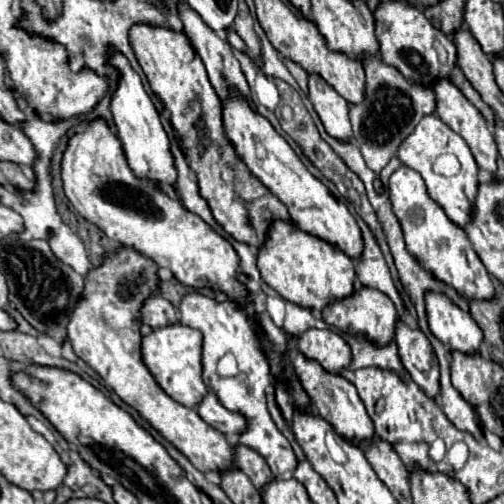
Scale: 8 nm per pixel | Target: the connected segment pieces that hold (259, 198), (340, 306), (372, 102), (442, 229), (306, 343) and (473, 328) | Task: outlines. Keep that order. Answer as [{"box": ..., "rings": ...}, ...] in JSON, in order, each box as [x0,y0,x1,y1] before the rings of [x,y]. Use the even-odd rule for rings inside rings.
[{"box":[128,24,290,248],"rings":[[[132,24],[128,36],[134,56],[150,82],[150,88],[172,112],[172,124],[186,146],[188,164],[198,176],[200,194],[210,204],[214,218],[236,240],[258,248],[266,238],[266,226],[276,218],[288,220],[290,216],[286,206],[276,196],[270,196],[270,190],[236,156],[234,146],[222,128],[220,98],[206,76],[206,68],[200,56],[194,52],[184,32],[170,28],[154,24]],[[198,140],[204,140],[204,152],[198,152]]]},{"box":[320,286,398,346],"rings":[[[364,286],[356,288],[350,296],[328,304],[320,314],[322,314],[322,320],[326,324],[336,326],[338,330],[344,330],[348,334],[366,332],[366,336],[370,336],[370,340],[374,340],[378,346],[394,340],[394,328],[396,328],[398,312],[396,312],[392,300],[388,296],[382,296],[382,292],[378,292],[374,288],[364,288]]]},{"box":[348,56,436,172],"rings":[[[380,56],[364,58],[362,66],[366,72],[366,92],[360,104],[348,104],[350,124],[366,166],[374,172],[380,172],[396,154],[398,144],[416,128],[418,120],[436,110],[434,92],[428,86],[410,84],[398,72],[398,68],[386,64],[384,60],[380,60]]]},{"box":[390,166,494,300],"rings":[[[400,166],[390,176],[390,200],[392,210],[404,230],[408,252],[414,254],[426,270],[430,270],[438,280],[458,290],[468,300],[484,300],[494,296],[494,282],[490,280],[484,264],[478,260],[466,232],[458,224],[454,224],[446,216],[442,206],[428,196],[426,184],[416,170]]]},{"box":[298,330,352,372],"rings":[[[308,330],[298,340],[298,350],[312,360],[318,360],[324,370],[340,372],[350,366],[352,350],[350,344],[332,330]]]},{"box":[424,292,482,354],"rings":[[[428,292],[424,296],[426,302],[426,316],[428,316],[428,326],[430,332],[444,344],[448,344],[450,350],[460,350],[466,354],[472,354],[480,348],[482,344],[482,330],[478,328],[478,324],[474,324],[472,316],[468,312],[462,312],[446,294],[436,294],[436,292]]]}]

